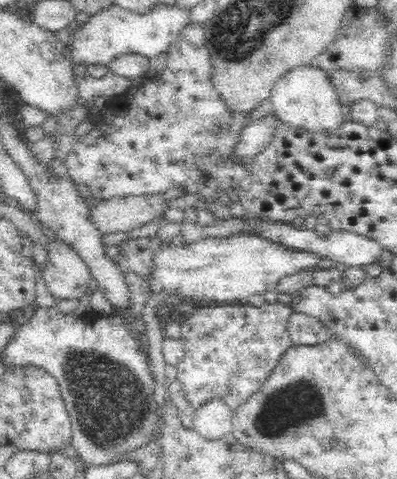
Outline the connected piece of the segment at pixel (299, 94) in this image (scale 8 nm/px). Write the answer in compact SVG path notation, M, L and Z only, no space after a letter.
M315 63L300 64L280 74L270 88L268 101L276 119L312 131L333 128L345 120L327 72Z

